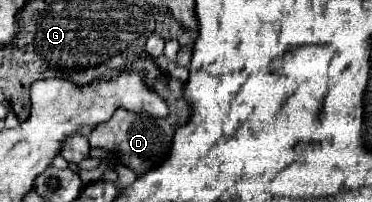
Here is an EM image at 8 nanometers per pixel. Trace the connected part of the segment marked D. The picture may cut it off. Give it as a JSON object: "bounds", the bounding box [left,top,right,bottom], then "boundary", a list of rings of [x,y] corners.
{"bounds":[89,58,191,176],"boundary":[[[137,58],[137,62],[133,64],[133,70],[143,70],[145,80],[153,86],[153,90],[157,90],[165,102],[169,102],[169,116],[163,120],[151,118],[147,114],[135,114],[135,112],[127,112],[127,110],[117,110],[113,114],[113,118],[105,124],[99,124],[97,128],[91,130],[89,134],[89,144],[91,148],[103,148],[107,152],[113,152],[119,156],[119,160],[131,168],[137,176],[149,172],[151,168],[157,168],[157,164],[161,164],[169,150],[171,150],[171,142],[173,142],[173,134],[179,126],[187,124],[191,118],[191,104],[187,104],[183,100],[183,82],[175,82],[171,80],[167,74],[163,74],[155,62],[151,58]]]}

